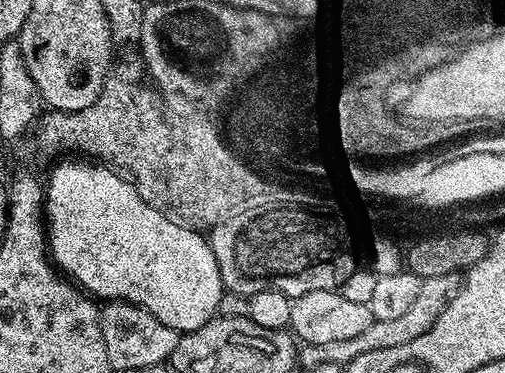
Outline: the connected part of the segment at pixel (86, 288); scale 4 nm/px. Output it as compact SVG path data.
M64 157L64 160L52 171L52 176L46 179L46 198L44 200L46 212L46 242L50 252L50 258L58 268L61 275L67 277L81 291L87 293L93 300L108 299L104 301L123 301L139 310L148 311L162 325L177 333L189 333L197 331L199 327L206 325L217 314L220 307L220 295L222 296L222 284L218 273L218 261L214 261L212 243L201 232L192 231L188 227L178 225L170 221L162 213L158 213L132 188L127 179L121 177L113 168L99 162L89 161L84 157Z

